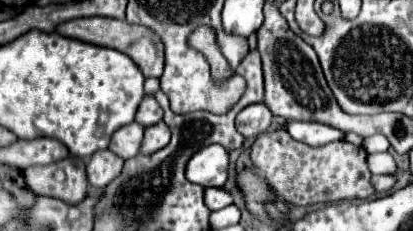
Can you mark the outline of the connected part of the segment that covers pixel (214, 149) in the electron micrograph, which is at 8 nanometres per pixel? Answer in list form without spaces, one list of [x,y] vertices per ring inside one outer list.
[[[211,144],[195,152],[195,156],[187,164],[187,180],[193,184],[199,184],[203,188],[207,186],[223,186],[227,180],[227,168],[229,168],[229,156],[227,150],[221,144]]]

